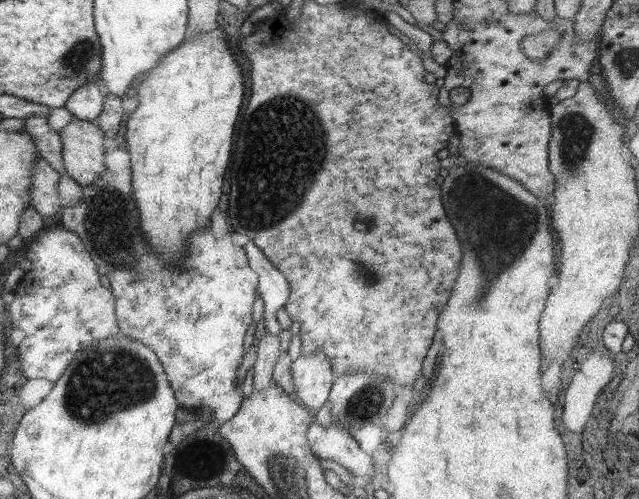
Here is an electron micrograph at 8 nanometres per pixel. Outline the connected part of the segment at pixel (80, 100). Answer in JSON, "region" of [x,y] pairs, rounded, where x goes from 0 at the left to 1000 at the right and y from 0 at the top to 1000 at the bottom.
{"region":[[[138,160],[135,168],[113,184],[100,214],[117,236],[146,244],[158,228],[163,202],[163,178],[156,164]]]}

